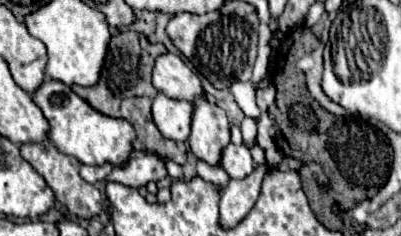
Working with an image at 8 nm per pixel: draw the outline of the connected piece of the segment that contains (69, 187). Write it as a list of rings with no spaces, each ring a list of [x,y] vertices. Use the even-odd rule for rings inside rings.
[[[46,140],[44,144],[22,144],[20,152],[32,164],[32,168],[46,180],[46,184],[54,190],[56,200],[62,202],[72,216],[76,216],[80,220],[90,220],[90,218],[96,218],[102,212],[102,196],[100,196],[96,186],[88,184],[78,174],[80,162],[74,156],[66,156],[66,154],[58,152],[56,146],[50,140]]]

